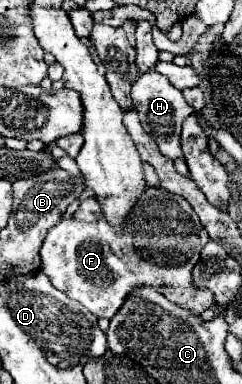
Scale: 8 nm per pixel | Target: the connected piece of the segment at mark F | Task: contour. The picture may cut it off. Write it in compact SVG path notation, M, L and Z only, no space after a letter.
M147 186L119 232L107 224L99 202L89 196L81 200L71 218L57 222L47 232L41 246L41 272L49 276L55 288L87 306L97 318L111 320L129 292L139 286L153 286L181 308L201 314L213 306L213 296L193 284L191 270L209 240L187 200L171 196L163 188Z

